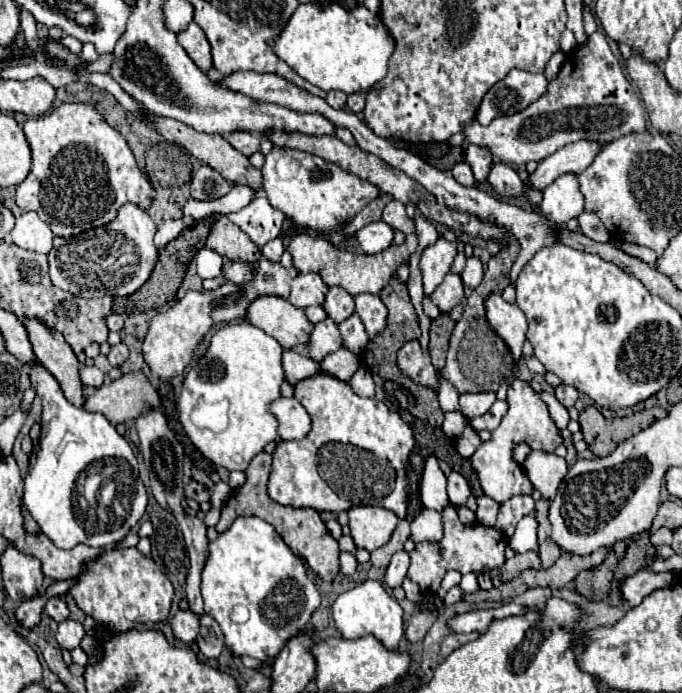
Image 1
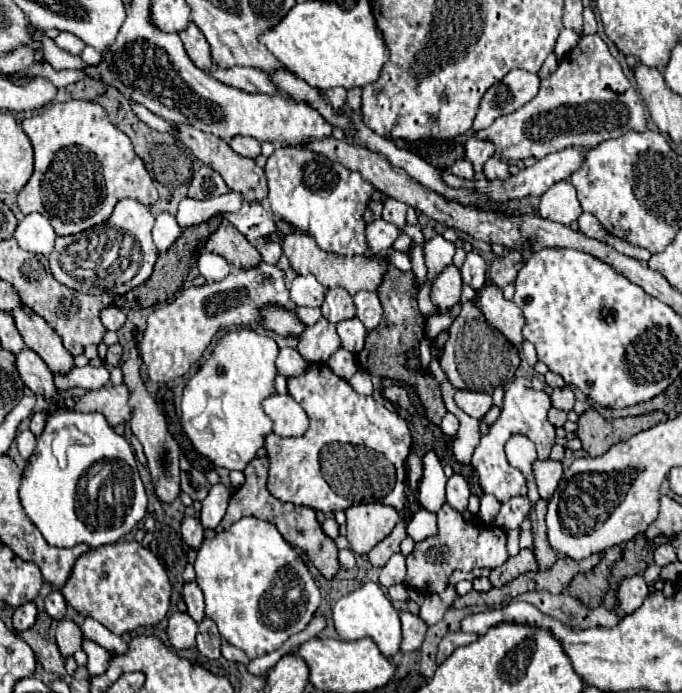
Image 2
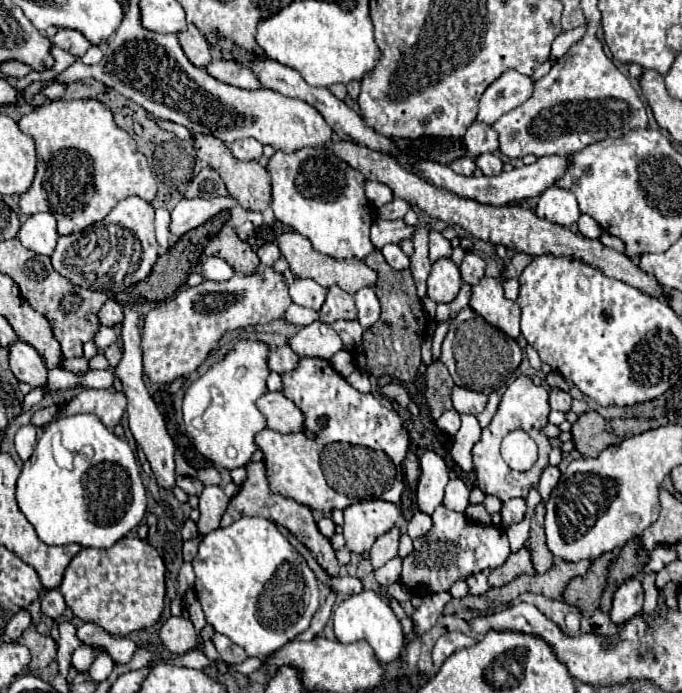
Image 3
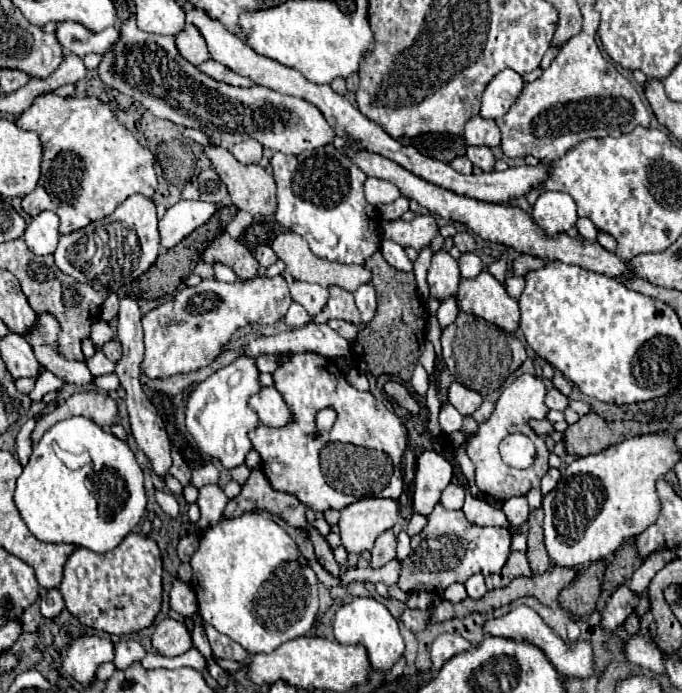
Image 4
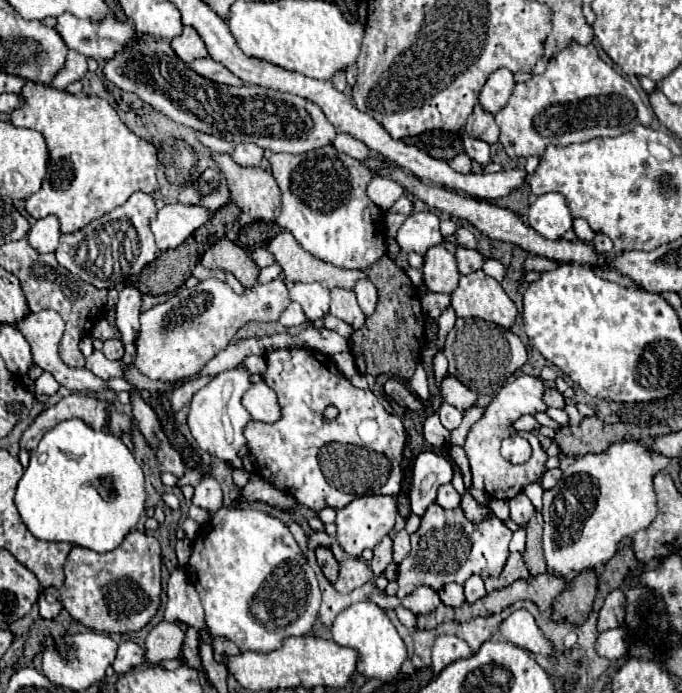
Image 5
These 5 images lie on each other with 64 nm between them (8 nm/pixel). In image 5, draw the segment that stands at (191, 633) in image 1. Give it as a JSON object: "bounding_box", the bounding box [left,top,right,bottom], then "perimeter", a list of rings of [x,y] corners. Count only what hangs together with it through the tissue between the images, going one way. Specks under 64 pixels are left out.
{"bounding_box":[144,622,184,664],"perimeter":[[[160,622],[144,640],[144,658],[148,664],[160,664],[162,660],[174,660],[180,654],[184,642],[184,630],[172,622]]]}

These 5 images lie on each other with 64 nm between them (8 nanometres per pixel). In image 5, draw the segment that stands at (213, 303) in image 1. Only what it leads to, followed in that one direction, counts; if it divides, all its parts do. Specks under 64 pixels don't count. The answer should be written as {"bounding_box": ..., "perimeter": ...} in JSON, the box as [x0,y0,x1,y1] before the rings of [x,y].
{"bounding_box":[134,278,288,382],"perimeter":[[[216,278],[202,280],[196,288],[180,288],[176,296],[140,314],[140,332],[136,336],[134,368],[150,380],[174,382],[200,372],[218,352],[222,352],[234,334],[250,320],[272,322],[288,306],[288,290],[284,282],[256,284],[244,296],[232,292],[226,282]]]}

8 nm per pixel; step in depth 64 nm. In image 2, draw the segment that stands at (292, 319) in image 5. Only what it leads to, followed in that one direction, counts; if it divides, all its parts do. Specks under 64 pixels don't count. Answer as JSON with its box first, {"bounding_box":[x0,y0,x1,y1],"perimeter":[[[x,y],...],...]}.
{"bounding_box":[288,306,322,326],"perimeter":[[[294,306],[294,308],[288,308],[292,314],[296,314],[296,318],[304,324],[304,326],[310,326],[310,324],[314,324],[314,322],[318,322],[320,318],[322,318],[322,314],[320,314],[320,308],[298,308],[298,306]]]}

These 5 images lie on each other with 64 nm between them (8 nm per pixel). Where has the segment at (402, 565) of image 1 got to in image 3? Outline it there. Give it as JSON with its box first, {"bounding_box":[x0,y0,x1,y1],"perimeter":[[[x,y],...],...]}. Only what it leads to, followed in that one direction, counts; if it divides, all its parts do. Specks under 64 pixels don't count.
{"bounding_box":[374,556,402,586],"perimeter":[[[396,556],[390,562],[386,562],[382,568],[374,570],[374,578],[382,586],[390,586],[400,580],[400,570],[402,570],[402,560]]]}

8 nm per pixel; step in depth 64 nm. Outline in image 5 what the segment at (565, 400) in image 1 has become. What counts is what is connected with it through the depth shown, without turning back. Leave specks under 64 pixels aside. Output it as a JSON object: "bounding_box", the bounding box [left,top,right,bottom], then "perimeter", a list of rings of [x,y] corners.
{"bounding_box":[542,388,564,408],"perimeter":[[[546,388],[546,392],[544,392],[542,400],[544,400],[544,404],[546,404],[546,406],[564,408],[564,398],[562,398],[562,394],[560,394],[558,390],[550,390],[550,388]]]}

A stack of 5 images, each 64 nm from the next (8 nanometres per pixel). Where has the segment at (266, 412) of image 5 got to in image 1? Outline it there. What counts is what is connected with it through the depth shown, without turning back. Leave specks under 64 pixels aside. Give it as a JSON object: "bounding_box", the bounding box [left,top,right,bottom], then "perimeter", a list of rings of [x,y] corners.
{"bounding_box":[270,398,310,440],"perimeter":[[[296,398],[270,402],[270,412],[278,420],[278,436],[282,440],[302,440],[310,432],[310,416]]]}

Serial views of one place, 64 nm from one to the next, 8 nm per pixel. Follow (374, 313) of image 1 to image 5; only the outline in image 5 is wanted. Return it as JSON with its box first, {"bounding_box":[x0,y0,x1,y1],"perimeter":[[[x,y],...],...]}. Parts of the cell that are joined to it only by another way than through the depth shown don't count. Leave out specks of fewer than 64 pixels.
{"bounding_box":[354,278,378,316],"perimeter":[[[362,278],[356,282],[356,288],[354,288],[356,296],[358,296],[358,304],[360,308],[364,310],[366,316],[370,316],[376,308],[376,300],[378,300],[378,288],[374,286],[372,280],[368,278]]]}

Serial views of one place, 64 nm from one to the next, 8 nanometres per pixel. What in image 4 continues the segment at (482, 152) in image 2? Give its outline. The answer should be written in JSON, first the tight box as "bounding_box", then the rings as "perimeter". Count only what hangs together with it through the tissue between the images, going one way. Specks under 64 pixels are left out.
{"bounding_box":[464,114,500,148],"perimeter":[[[476,114],[466,122],[464,140],[472,146],[490,146],[492,148],[492,146],[500,144],[500,130],[494,120],[482,118],[480,114]]]}

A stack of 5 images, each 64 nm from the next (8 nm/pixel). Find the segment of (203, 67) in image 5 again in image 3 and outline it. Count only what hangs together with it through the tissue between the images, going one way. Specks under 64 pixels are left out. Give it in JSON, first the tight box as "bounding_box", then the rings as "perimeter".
{"bounding_box":[204,60,260,90],"perimeter":[[[212,60],[208,66],[204,66],[204,70],[214,76],[220,82],[226,82],[230,86],[238,86],[238,88],[248,88],[248,90],[256,90],[260,88],[258,78],[246,70],[244,66],[226,62],[226,60]]]}

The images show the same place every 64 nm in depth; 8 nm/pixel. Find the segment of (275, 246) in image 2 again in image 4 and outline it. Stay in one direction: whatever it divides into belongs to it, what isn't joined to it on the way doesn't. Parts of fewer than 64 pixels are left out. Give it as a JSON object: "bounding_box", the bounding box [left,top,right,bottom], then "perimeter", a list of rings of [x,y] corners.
{"bounding_box":[254,244,278,268],"perimeter":[[[266,244],[258,246],[256,252],[254,252],[254,256],[256,256],[256,260],[258,260],[258,264],[260,264],[262,268],[268,268],[270,264],[274,264],[274,262],[278,260],[278,256],[274,254],[274,250],[272,250],[270,246],[266,246]]]}

